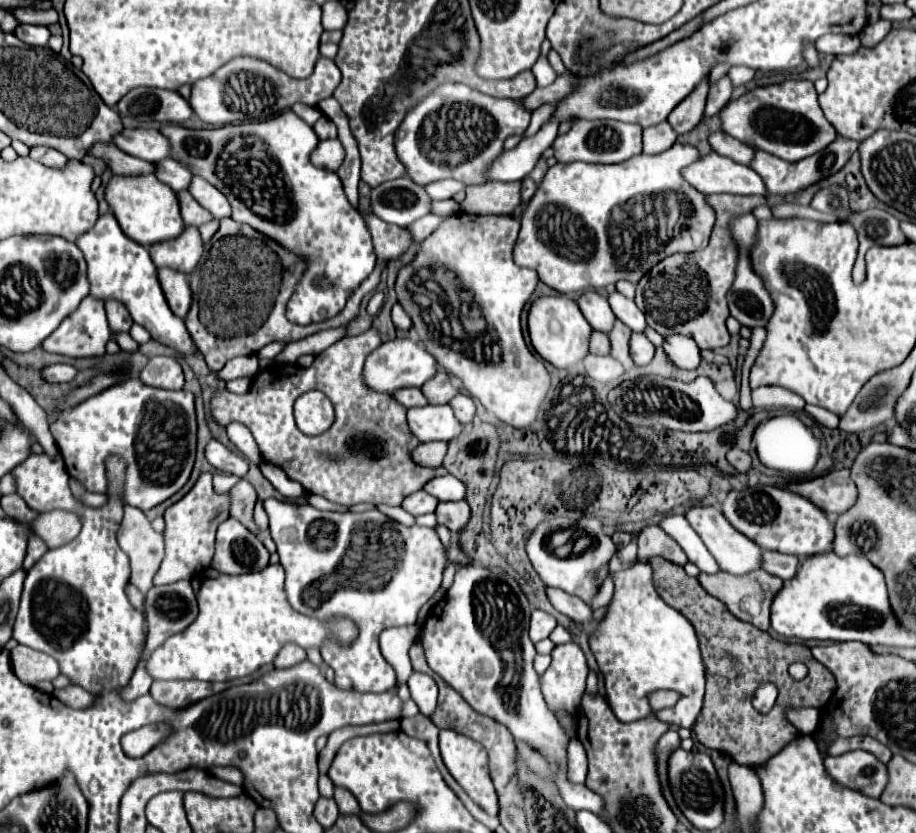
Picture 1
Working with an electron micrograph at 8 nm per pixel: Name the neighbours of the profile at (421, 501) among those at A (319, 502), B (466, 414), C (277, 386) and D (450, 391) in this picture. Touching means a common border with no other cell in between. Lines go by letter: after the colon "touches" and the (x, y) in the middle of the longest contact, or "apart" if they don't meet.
A: apart
B: apart
C: touches (409, 495)
D: apart

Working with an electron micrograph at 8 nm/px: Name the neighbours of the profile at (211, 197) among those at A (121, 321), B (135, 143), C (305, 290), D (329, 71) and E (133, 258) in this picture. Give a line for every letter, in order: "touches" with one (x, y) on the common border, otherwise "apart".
A: apart
B: apart
C: touches (218, 189)
D: apart
E: apart

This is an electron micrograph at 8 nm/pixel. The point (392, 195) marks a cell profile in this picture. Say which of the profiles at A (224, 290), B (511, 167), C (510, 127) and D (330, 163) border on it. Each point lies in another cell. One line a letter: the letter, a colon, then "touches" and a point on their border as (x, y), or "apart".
A: touches (387, 221)
B: apart
C: touches (415, 181)
D: apart

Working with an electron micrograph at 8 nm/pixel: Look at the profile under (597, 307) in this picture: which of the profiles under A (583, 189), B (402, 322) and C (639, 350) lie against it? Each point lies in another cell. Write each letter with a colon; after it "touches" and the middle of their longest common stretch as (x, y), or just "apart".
A: touches (585, 291)
B: apart
C: apart

